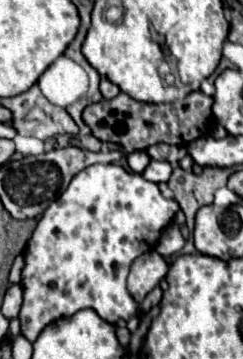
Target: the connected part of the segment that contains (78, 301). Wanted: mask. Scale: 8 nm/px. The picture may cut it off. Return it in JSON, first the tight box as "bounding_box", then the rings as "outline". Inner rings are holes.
{"bounding_box":[18,164,180,342],"outline":[[[94,164],[80,170],[68,188],[62,192],[50,208],[38,220],[32,238],[24,250],[22,268],[22,308],[18,314],[22,334],[26,340],[34,342],[42,328],[60,316],[78,312],[80,308],[92,308],[106,322],[130,320],[138,314],[138,304],[126,290],[126,276],[130,264],[144,252],[152,248],[150,236],[160,236],[160,232],[174,220],[180,206],[174,200],[166,200],[154,182],[144,180],[140,174],[128,172],[118,164]]]}

